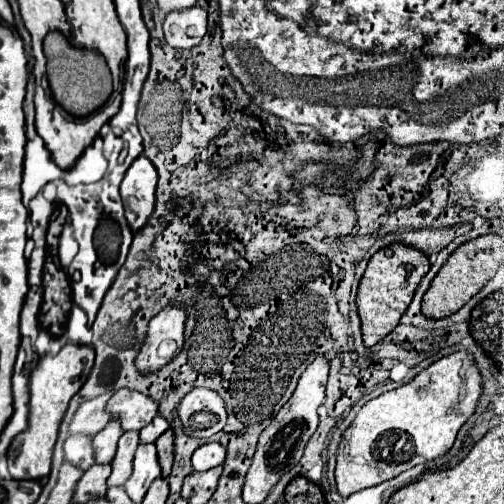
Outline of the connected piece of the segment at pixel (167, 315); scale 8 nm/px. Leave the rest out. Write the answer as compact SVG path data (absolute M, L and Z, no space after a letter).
M167 306L149 322L149 330L135 358L135 366L141 374L161 370L181 351L185 318L181 306Z

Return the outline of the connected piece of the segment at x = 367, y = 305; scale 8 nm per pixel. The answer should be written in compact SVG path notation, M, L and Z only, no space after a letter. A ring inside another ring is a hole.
M393 242L371 256L357 292L361 332L367 348L383 340L399 324L399 318L413 300L417 284L427 272L429 272L429 258L419 248L407 246L403 242Z

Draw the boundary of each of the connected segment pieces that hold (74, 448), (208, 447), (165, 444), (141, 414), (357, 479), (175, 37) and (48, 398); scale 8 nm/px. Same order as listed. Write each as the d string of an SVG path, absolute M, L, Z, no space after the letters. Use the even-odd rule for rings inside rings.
M69 436L65 440L65 462L87 470L95 464L93 460L93 446L91 446L91 438L89 436Z
M209 442L209 444L199 446L193 452L191 466L193 466L193 472L205 472L215 466L221 466L223 460L225 460L225 448L221 448L221 444L217 442Z
M169 428L157 442L157 456L159 456L159 466L161 466L161 478L167 478L171 472L173 464L173 430Z
M121 388L109 398L107 412L119 420L123 430L141 430L157 416L157 404L141 392Z
M459 350L459 352L453 352L453 354L443 356L437 362L433 362L429 368L419 372L411 382L369 400L359 410L359 414L355 416L351 426L345 430L345 434L339 442L337 468L335 468L337 492L341 496L349 496L357 490L363 490L363 488L381 484L385 480L391 480L397 474L401 474L401 472L405 472L417 464L431 462L435 458L445 456L449 452L449 448L453 446L459 428L475 412L475 408L481 400L481 394L483 394L481 370L475 364L471 352Z
M201 6L189 8L185 12L169 12L165 22L163 22L163 32L165 32L165 42L169 46L173 46L173 48L193 48L207 34L207 12Z
M67 342L57 354L47 352L41 356L29 376L29 424L27 430L19 432L13 442L11 450L15 454L9 472L11 478L23 478L23 480L41 480L51 470L51 454L57 438L59 424L63 420L63 414L67 410L69 400L73 394L79 392L79 388L85 382L85 376L89 374L89 368L93 366L95 350L91 346L73 344Z

